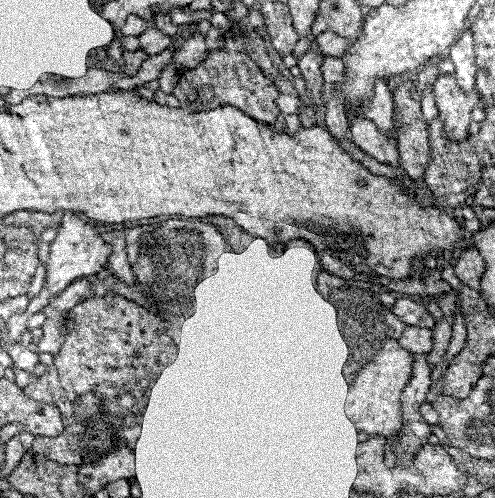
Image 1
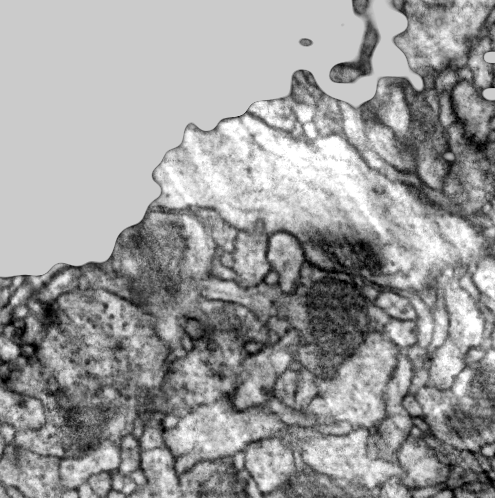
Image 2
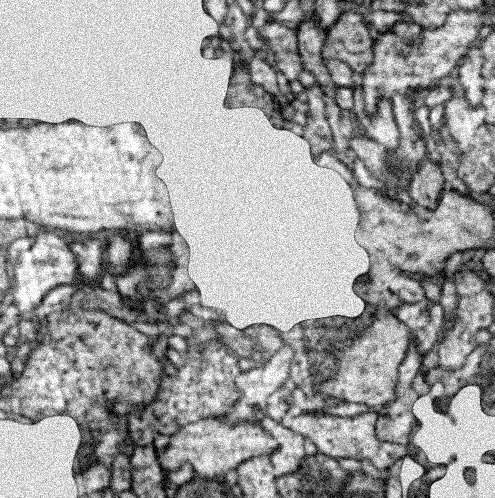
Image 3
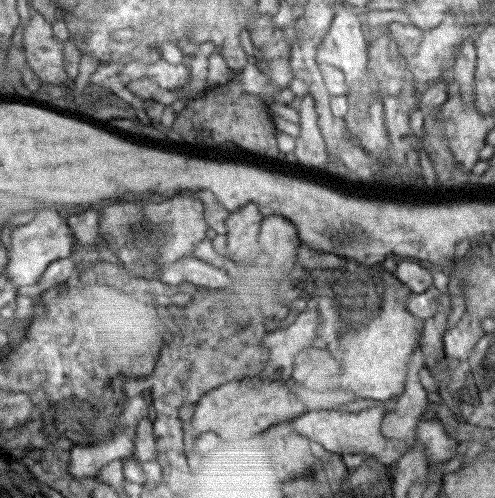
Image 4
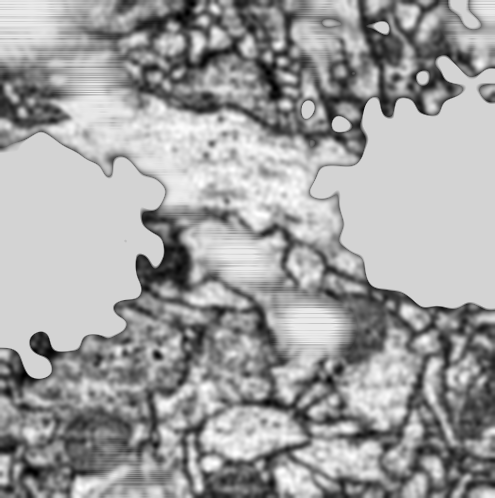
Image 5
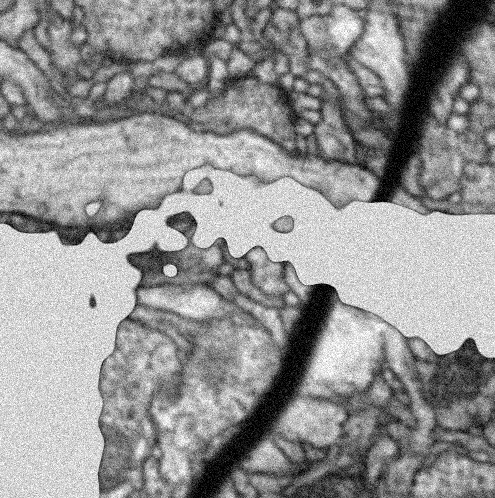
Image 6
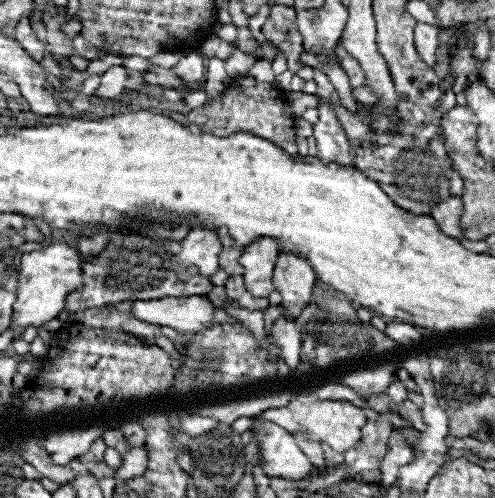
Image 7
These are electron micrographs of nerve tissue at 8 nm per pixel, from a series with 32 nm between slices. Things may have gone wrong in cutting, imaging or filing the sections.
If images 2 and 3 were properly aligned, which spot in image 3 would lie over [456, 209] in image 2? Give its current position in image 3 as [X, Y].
[465, 191]

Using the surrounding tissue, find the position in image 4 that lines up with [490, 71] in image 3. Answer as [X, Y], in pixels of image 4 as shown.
[484, 72]

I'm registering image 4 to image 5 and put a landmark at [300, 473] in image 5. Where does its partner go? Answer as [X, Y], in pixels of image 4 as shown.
[299, 446]

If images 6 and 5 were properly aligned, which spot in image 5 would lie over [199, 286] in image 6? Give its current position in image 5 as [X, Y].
[207, 277]

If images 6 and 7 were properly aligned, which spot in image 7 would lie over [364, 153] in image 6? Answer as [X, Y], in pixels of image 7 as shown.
[355, 152]

